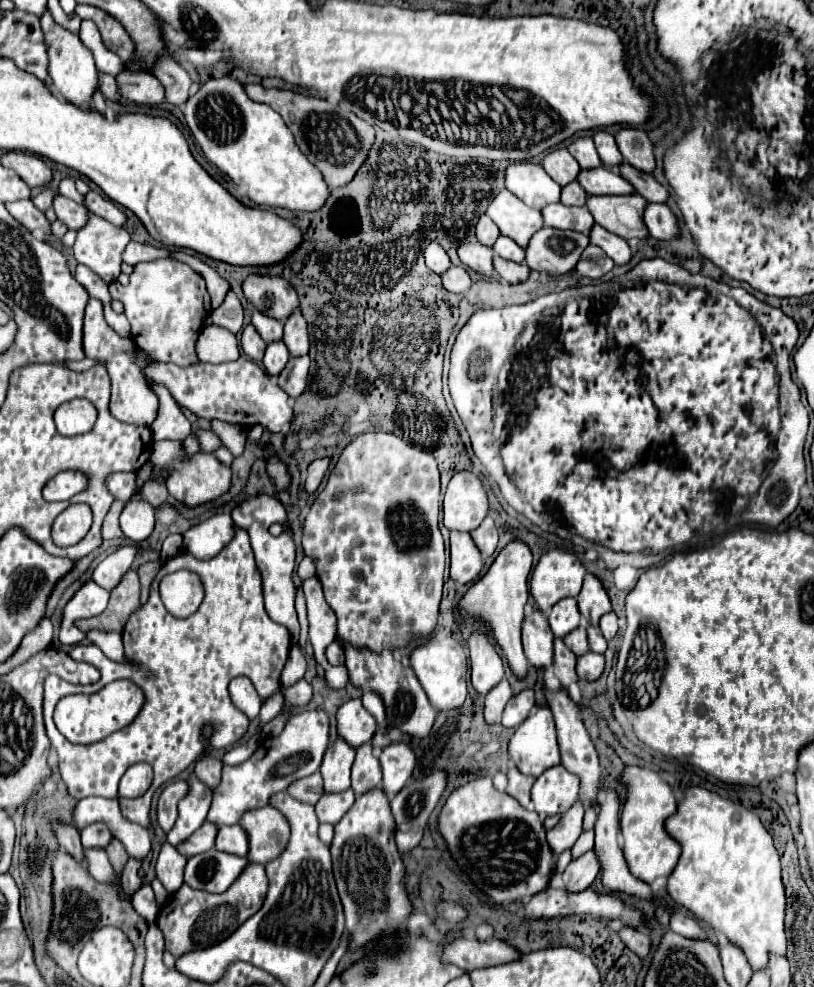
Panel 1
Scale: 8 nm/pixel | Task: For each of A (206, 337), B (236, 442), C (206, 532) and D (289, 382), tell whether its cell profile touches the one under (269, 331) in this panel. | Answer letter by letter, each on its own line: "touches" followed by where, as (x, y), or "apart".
A: apart
B: apart
C: apart
D: apart

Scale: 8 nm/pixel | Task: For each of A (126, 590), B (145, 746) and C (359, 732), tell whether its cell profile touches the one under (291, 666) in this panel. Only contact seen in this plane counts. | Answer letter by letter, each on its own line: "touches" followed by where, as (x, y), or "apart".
A: apart
B: touches (283, 666)
C: apart

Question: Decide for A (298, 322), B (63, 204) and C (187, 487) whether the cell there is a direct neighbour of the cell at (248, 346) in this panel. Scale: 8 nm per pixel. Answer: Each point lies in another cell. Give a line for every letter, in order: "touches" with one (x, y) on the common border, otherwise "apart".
A: apart
B: apart
C: apart

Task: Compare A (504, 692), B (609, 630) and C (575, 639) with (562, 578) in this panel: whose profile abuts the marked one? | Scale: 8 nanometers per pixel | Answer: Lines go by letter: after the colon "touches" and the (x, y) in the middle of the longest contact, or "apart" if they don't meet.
A: apart
B: apart
C: apart

